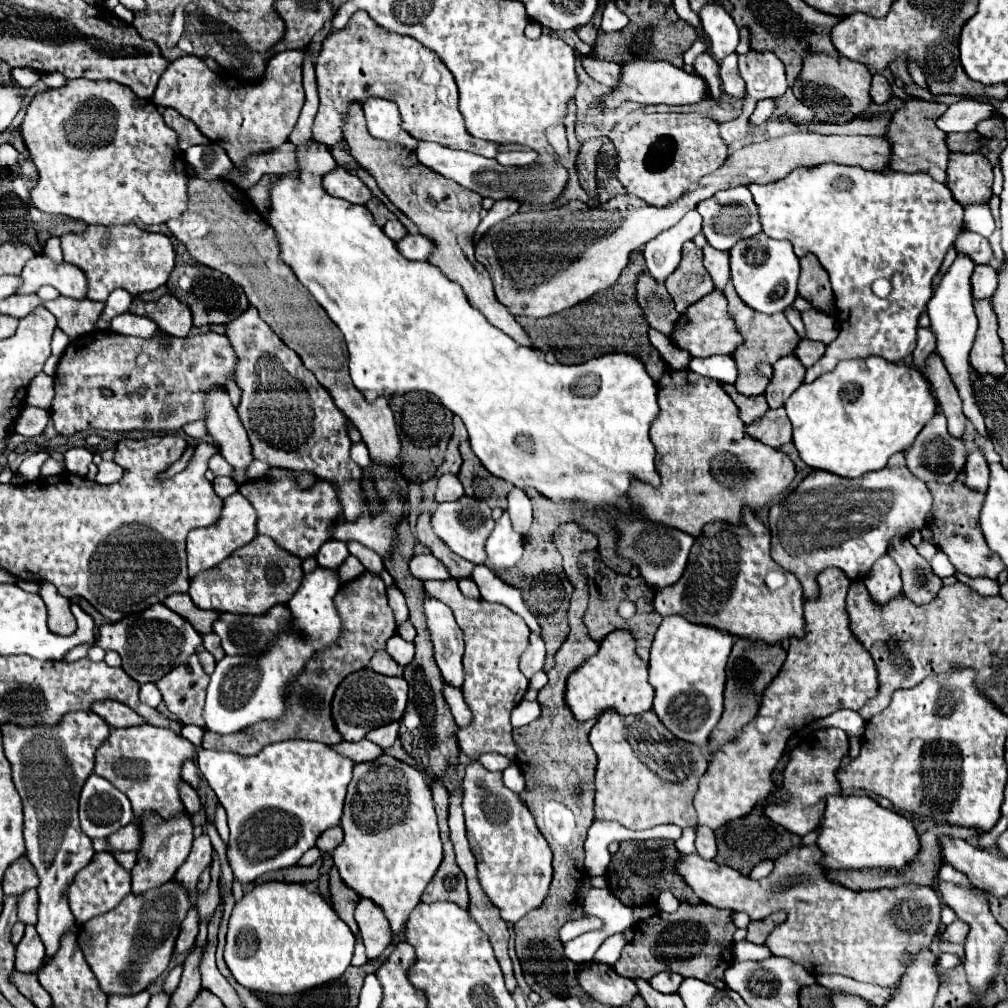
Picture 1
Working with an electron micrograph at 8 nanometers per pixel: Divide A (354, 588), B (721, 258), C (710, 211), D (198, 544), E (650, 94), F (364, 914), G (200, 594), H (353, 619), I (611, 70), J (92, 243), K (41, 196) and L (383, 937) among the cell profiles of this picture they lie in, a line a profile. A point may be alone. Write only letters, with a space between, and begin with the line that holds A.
A H
B
C
D
E
F L
G
I
J
K

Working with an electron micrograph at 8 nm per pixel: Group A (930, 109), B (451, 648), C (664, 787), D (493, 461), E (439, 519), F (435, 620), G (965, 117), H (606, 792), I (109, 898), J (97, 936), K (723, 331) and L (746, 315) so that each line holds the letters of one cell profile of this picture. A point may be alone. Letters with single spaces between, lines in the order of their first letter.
A
B F
C H
D
E
G
I
J
K
L

